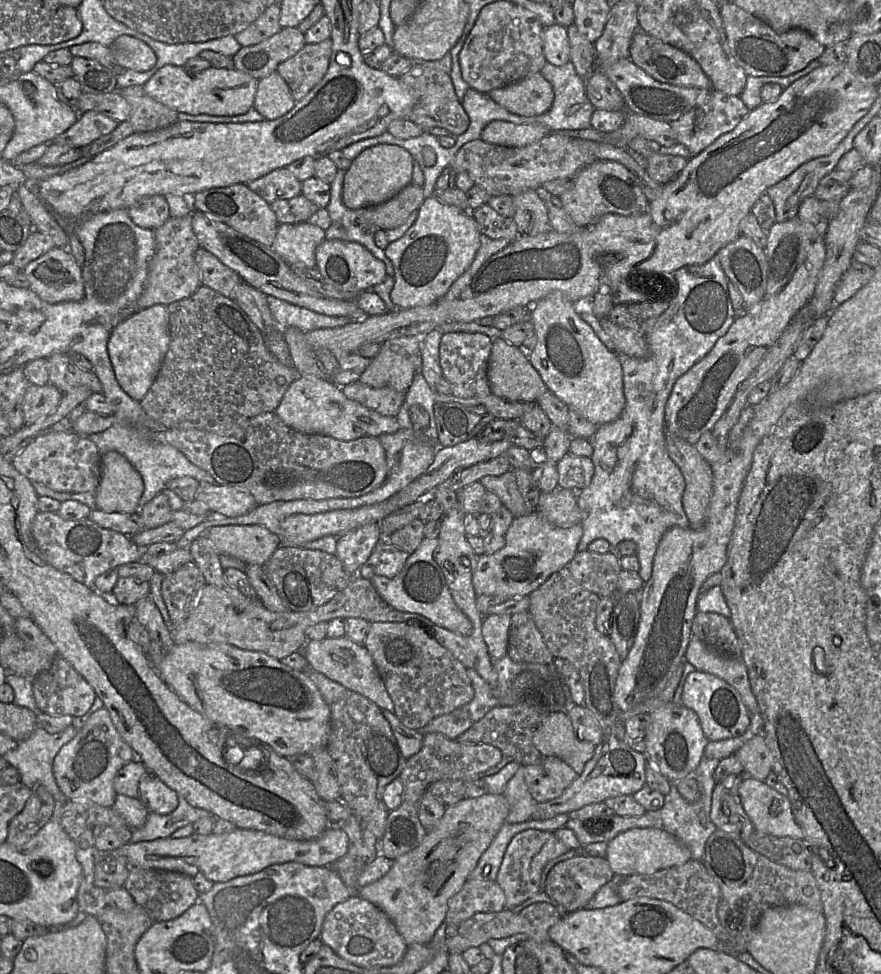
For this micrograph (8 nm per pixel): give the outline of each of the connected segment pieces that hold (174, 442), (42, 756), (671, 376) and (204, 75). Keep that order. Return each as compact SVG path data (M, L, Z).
M275 412L261 413L233 436L192 428L149 432L152 440L181 451L208 472L216 484L250 493L258 505L298 499L354 498L382 485L389 470L385 450L377 437L342 441L323 434L306 434L286 425Z
M73 725L68 726L63 731L55 734L46 732L40 726L37 726L34 732L25 740L19 742L17 748L3 755L8 765L19 771L19 783L25 785L31 790L34 787L43 786L55 799L57 807L63 807L68 801L65 795L60 791L53 774L53 760L59 750L70 742L79 732Z
M716 256L701 265L682 267L671 275L676 281L676 288L675 283L673 284L666 275L663 275L664 280L654 283L656 296L662 294L662 299L659 300L666 301L668 296L670 302L668 308L645 335L649 355L645 358L619 355L623 369L625 407L616 420L597 427L591 439L594 448L591 456L594 475L590 485L577 492L577 503L583 513L581 523L583 535L578 545L578 552L588 551L589 544L596 539L606 539L614 552L620 542L631 540L637 546L636 556L640 564L638 573L644 583L652 575L653 560L662 535L673 526L689 528L682 507L684 478L665 446L665 405L677 379L710 352L736 318L728 292L729 280Z
M165 65L143 85L143 88L150 97L178 113L237 116L245 114L254 106L258 82L258 79L236 69L215 68L211 66L201 72L190 72L185 66Z

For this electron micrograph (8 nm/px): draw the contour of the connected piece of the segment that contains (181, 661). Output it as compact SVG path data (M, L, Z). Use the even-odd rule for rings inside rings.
M197 642L175 644L155 669L192 709L218 727L229 728L243 737L269 745L280 756L289 758L296 754L311 754L316 749L327 747L330 709L306 671L292 669L263 652L243 650L223 643Z

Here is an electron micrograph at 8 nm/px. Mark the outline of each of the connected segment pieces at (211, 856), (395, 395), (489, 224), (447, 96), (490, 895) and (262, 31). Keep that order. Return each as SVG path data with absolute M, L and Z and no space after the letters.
M327 828L317 838L288 840L258 830L235 829L225 834L197 835L174 839L128 843L111 853L124 856L131 869L159 869L180 872L191 877L203 874L212 882L227 882L239 876L257 873L271 865L298 862L306 866L332 866L348 851L349 837L343 829Z
M359 380L342 387L344 395L383 416L396 417L405 401L406 391L391 387L374 388Z
M485 204L473 211L481 234L492 239L507 239L514 241L518 235L517 225L513 218L505 217Z
M412 64L410 69L398 79L416 92L416 103L407 118L417 124L424 132L429 132L433 128L444 128L455 136L459 136L468 129L470 118L455 92L449 74L419 64Z
M467 880L463 888L448 901L444 922L447 926L459 926L477 913L497 913L505 909L504 891L495 881Z
M269 4L254 22L234 37L242 47L258 44L281 31L279 17L279 5Z

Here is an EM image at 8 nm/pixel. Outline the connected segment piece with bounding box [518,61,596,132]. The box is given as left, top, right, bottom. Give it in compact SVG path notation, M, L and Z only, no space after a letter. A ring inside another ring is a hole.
M569 61L565 65L556 66L551 63L546 63L542 68L541 73L543 77L549 81L554 91L554 101L551 108L543 114L536 116L520 116L521 119L535 118L535 121L526 121L527 124L540 124L551 130L580 130L592 128L591 117L596 109L589 101L586 90L585 81L582 79L576 71L576 68L572 61Z

